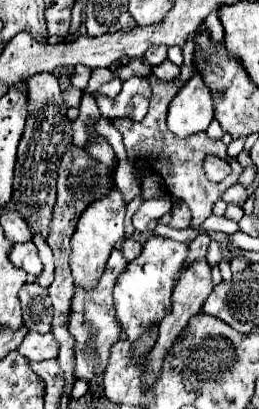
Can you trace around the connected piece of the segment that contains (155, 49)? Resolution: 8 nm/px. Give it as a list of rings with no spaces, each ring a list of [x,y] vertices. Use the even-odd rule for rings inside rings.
[[[152,45],[148,51],[146,51],[146,59],[148,59],[148,63],[150,65],[158,65],[158,63],[162,63],[164,59],[166,59],[166,49],[168,47],[164,47],[164,45]]]

